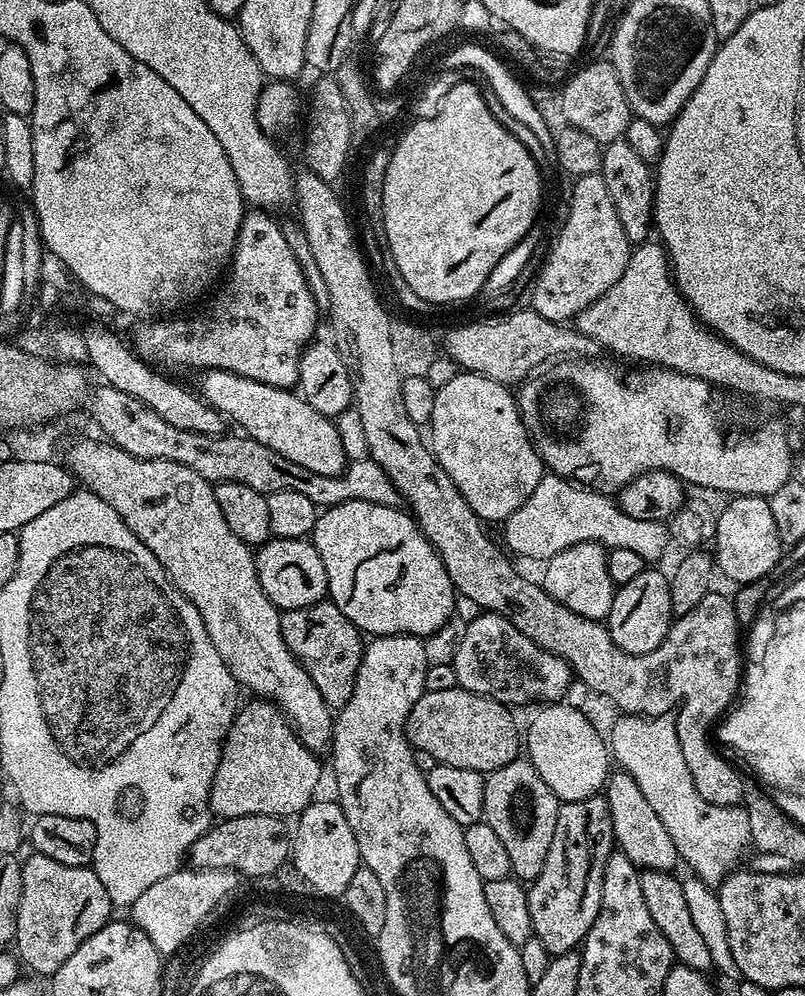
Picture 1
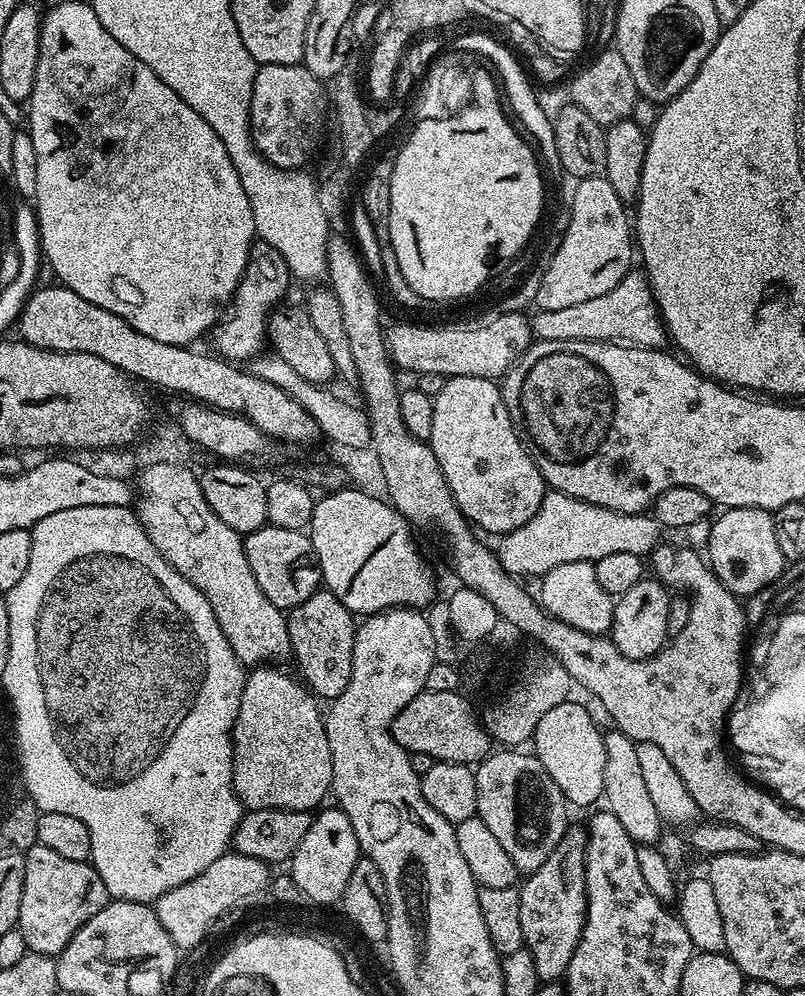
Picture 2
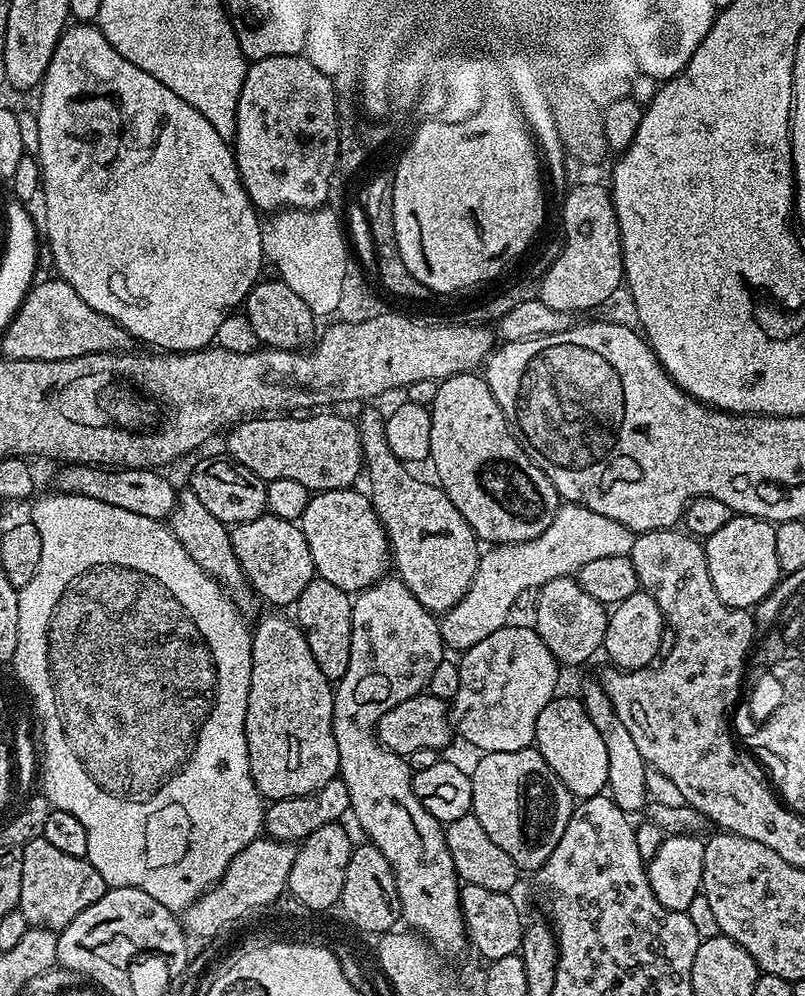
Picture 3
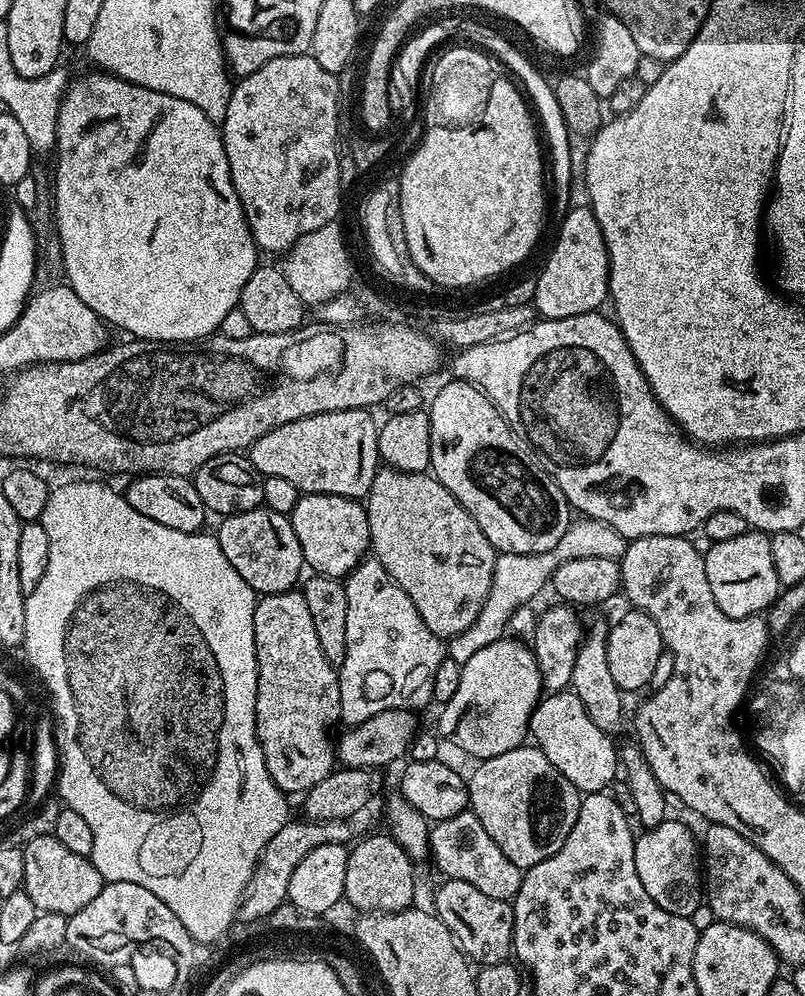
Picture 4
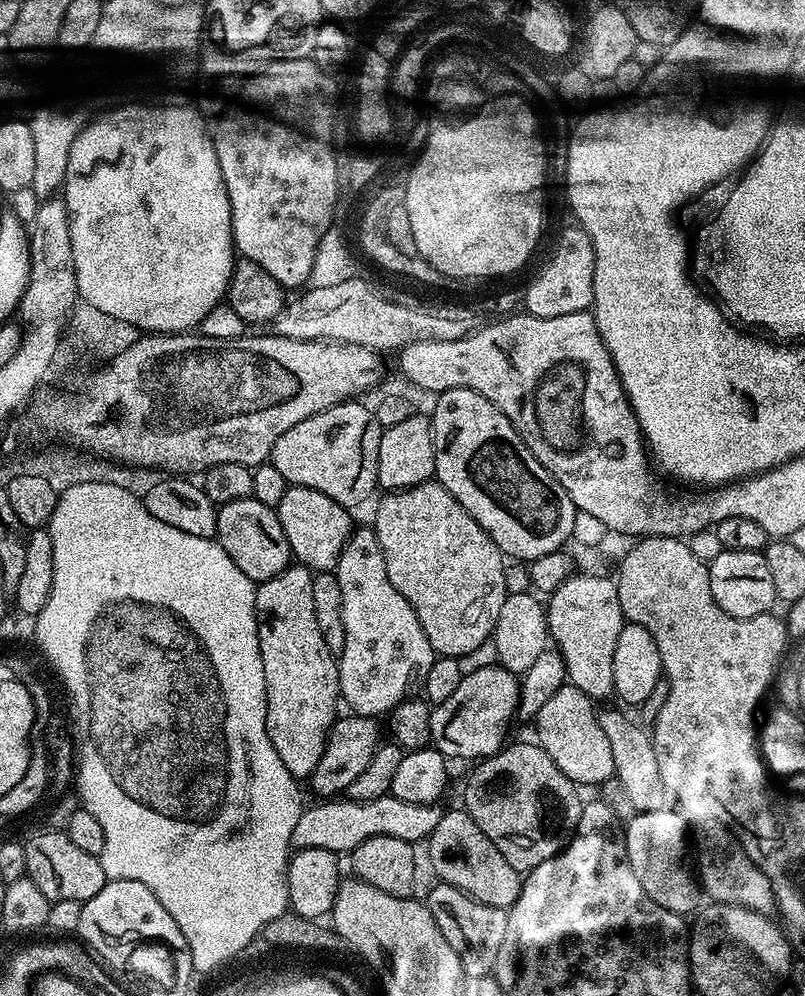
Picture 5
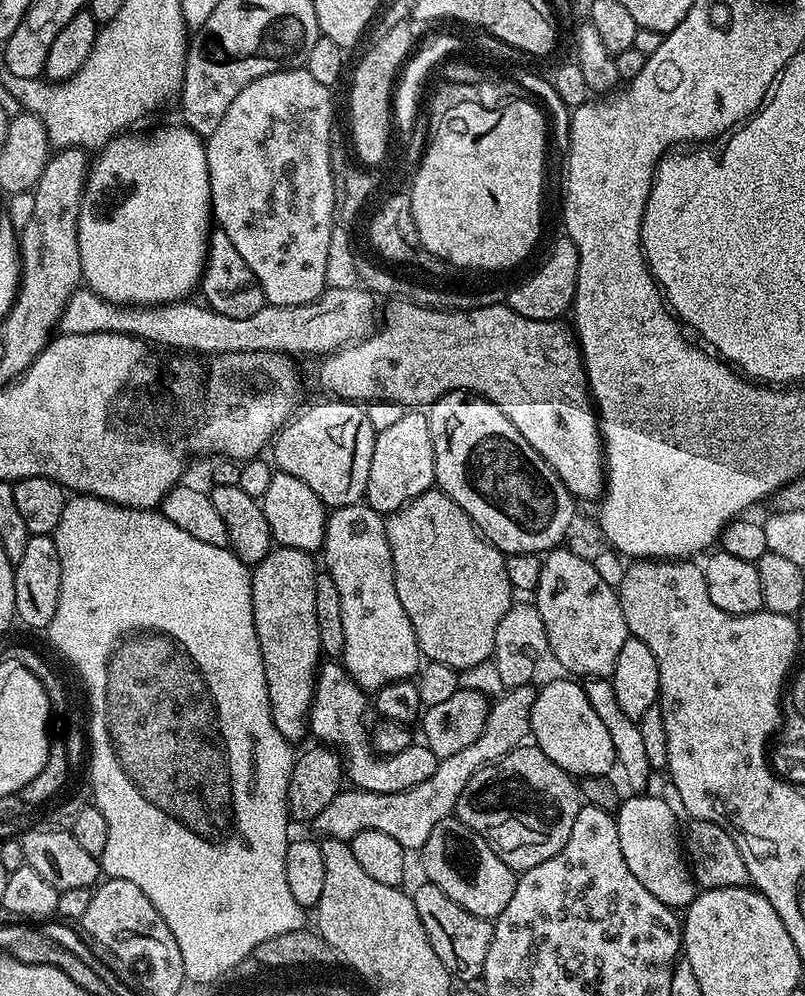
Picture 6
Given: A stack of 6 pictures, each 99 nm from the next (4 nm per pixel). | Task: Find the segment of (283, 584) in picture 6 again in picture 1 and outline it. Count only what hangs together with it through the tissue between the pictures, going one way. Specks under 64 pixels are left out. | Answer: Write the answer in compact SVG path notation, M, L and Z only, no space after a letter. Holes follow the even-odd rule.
M259 698L249 701L232 717L224 738L218 770L212 780L210 807L225 820L239 816L299 817L317 795L321 757L300 741L275 704Z

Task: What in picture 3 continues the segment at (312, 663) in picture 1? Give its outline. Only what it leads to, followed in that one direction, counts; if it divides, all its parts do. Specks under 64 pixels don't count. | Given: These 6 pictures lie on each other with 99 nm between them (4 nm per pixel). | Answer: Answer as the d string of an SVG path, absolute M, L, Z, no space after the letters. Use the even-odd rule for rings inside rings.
M313 578L294 605L294 619L306 638L306 646L310 646L310 654L314 654L314 662L318 662L318 670L333 682L339 682L346 674L346 666L350 666L350 634L354 630L352 601L353 597L334 586L334 582Z

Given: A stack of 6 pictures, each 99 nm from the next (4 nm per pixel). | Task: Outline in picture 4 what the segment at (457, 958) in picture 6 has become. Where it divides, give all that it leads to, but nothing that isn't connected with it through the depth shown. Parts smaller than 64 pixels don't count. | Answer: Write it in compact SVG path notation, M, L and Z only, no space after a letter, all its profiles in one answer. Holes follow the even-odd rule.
M445 879L443 883L436 892L434 912L450 930L460 951L476 966L505 963L513 955L514 914L511 903L482 894L482 890L470 886L470 882Z

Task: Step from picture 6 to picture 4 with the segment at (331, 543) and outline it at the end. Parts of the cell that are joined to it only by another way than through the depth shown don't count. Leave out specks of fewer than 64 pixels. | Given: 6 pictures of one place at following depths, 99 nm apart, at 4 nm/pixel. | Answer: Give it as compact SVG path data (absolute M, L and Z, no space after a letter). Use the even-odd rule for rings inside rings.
M374 558L361 559L355 570L348 573L343 581L343 586L346 590L346 654L344 655L344 663L339 665L338 668L341 721L348 726L361 724L366 722L366 718L370 718L374 714L382 714L382 710L408 708L412 706L415 700L431 701L432 691L434 690L434 670L438 670L438 666L446 658L446 644L441 637L434 634L434 630L430 630L430 626L426 626L426 622L422 622L422 614L418 614L414 602L410 602L410 594L406 594L406 590L402 590L402 586L398 586L398 582L394 582L394 578L390 578L390 574L386 574L382 562L378 562Z

